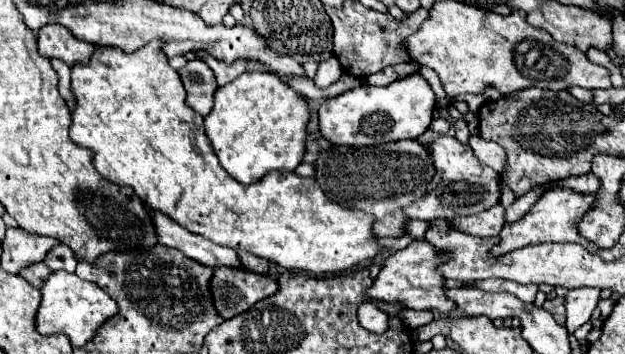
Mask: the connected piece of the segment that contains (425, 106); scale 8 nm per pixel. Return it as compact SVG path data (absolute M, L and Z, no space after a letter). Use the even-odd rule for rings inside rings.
M411 73L385 87L359 85L333 99L327 99L319 107L319 129L335 145L381 145L387 141L417 139L423 135L431 121L437 105L437 97L429 87L427 79L419 73Z

